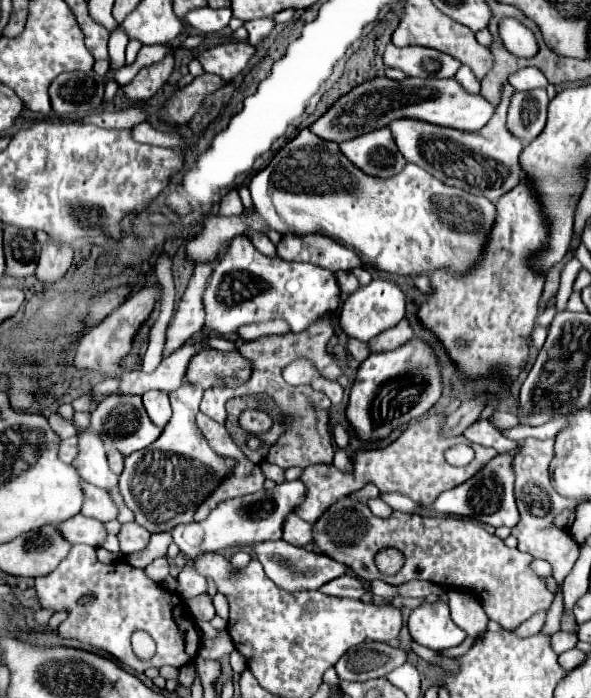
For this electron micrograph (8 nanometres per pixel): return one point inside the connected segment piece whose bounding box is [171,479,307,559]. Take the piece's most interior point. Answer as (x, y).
(260, 516)

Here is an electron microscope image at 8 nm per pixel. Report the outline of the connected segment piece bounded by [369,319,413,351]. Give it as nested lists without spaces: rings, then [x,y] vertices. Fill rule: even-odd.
[[[401,319],[395,327],[391,327],[391,329],[379,333],[377,337],[373,337],[369,341],[369,347],[371,347],[371,351],[389,351],[389,349],[397,349],[397,345],[403,345],[411,337],[413,337],[411,323],[407,319]]]

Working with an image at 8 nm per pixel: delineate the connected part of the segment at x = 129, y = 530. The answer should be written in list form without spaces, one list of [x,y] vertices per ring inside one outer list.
[[[125,523],[117,537],[119,537],[119,543],[121,543],[123,555],[143,551],[149,545],[149,531],[145,527],[139,527],[137,523]]]

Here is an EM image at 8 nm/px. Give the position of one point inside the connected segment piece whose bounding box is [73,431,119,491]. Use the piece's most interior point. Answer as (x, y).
(92, 465)

